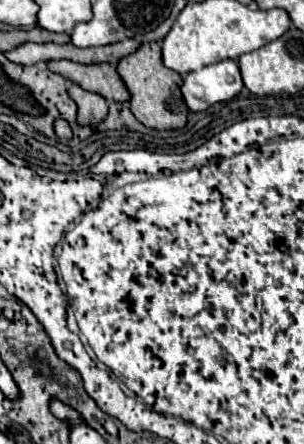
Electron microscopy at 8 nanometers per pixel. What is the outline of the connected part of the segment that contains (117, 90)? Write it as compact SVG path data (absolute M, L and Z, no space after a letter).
M60 59L60 61L48 61L48 69L52 73L58 73L58 75L70 79L72 83L80 85L82 89L86 89L90 93L102 95L104 99L114 99L120 103L130 99L130 93L126 91L116 69L108 63L82 65L82 63Z

